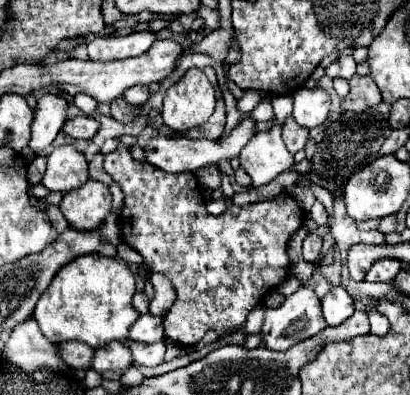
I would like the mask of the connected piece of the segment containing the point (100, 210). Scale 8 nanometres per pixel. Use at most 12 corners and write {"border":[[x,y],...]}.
{"border":[[89,179],[63,195],[69,227],[95,231],[111,211],[109,187]]}

